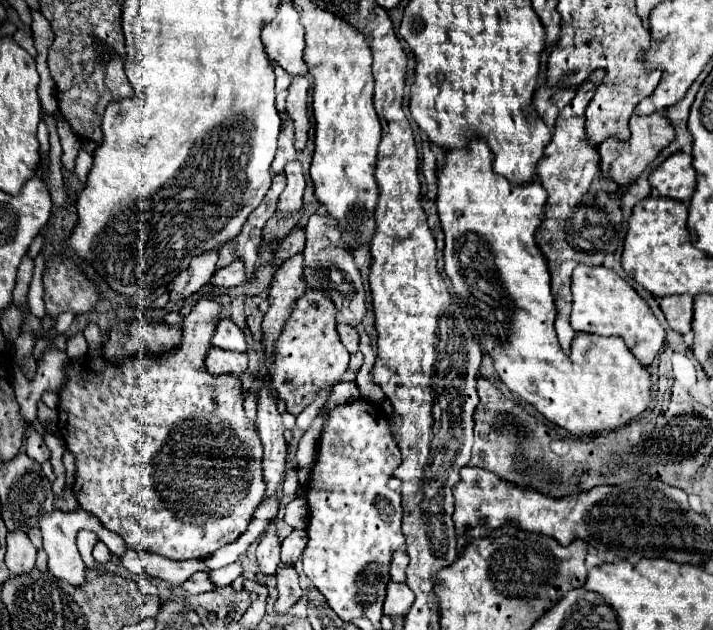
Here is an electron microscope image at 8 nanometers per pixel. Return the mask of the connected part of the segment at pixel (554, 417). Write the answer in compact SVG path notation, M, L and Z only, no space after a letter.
M470 139L462 149L446 151L444 163L436 169L438 179L438 217L446 235L444 271L452 281L462 307L468 309L474 327L480 333L480 343L490 353L500 379L510 391L544 415L550 423L572 435L598 435L614 431L632 419L640 417L650 405L650 375L642 367L622 337L600 337L576 333L570 357L564 355L554 331L554 297L550 293L550 273L542 257L534 233L542 223L546 191L538 179L526 185L512 185L492 169L494 155L484 139Z

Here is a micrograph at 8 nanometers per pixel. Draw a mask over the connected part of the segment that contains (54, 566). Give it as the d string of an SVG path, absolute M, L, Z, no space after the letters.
M52 511L50 515L44 515L40 519L40 531L44 537L44 549L48 553L48 569L54 577L68 581L70 585L80 585L84 583L84 571L86 565L80 559L80 553L76 549L76 533L80 529L106 529L102 527L102 523L98 519L94 519L94 515L86 513L86 511L78 511L78 513L62 513L62 511Z

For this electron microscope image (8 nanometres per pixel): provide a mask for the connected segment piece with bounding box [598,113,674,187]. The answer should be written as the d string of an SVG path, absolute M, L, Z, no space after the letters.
M652 113L644 117L632 115L630 119L632 137L628 141L622 143L610 137L602 143L602 147L598 147L598 153L602 155L602 171L606 171L606 175L610 175L610 179L614 179L614 183L618 183L620 187L632 185L638 179L638 175L646 169L646 165L652 163L656 155L674 139L674 129L666 121L668 119L664 119L662 113Z

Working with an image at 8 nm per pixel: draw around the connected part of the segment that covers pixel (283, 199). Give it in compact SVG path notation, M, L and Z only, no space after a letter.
M298 161L288 163L286 165L286 179L288 185L284 189L284 193L280 195L280 203L278 203L278 213L282 215L292 215L302 207L302 195L304 195L304 173L302 173L302 165Z

